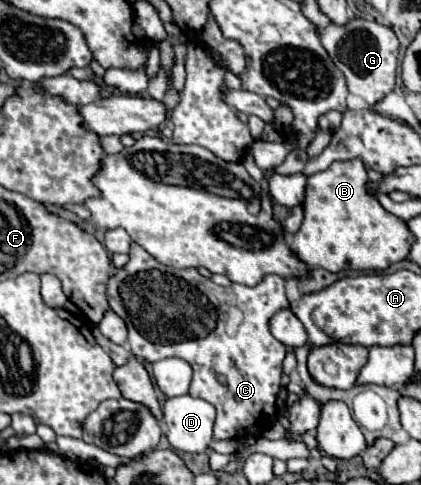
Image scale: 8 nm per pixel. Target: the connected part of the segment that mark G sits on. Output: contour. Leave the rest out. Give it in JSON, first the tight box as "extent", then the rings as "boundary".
{"extent":[321,18,399,106],"boundary":[[[351,18],[345,26],[329,24],[321,32],[321,42],[323,48],[329,52],[333,64],[339,68],[339,72],[343,72],[349,94],[355,94],[369,106],[373,106],[395,88],[399,42],[393,30],[389,30],[387,26],[363,18]]]}

